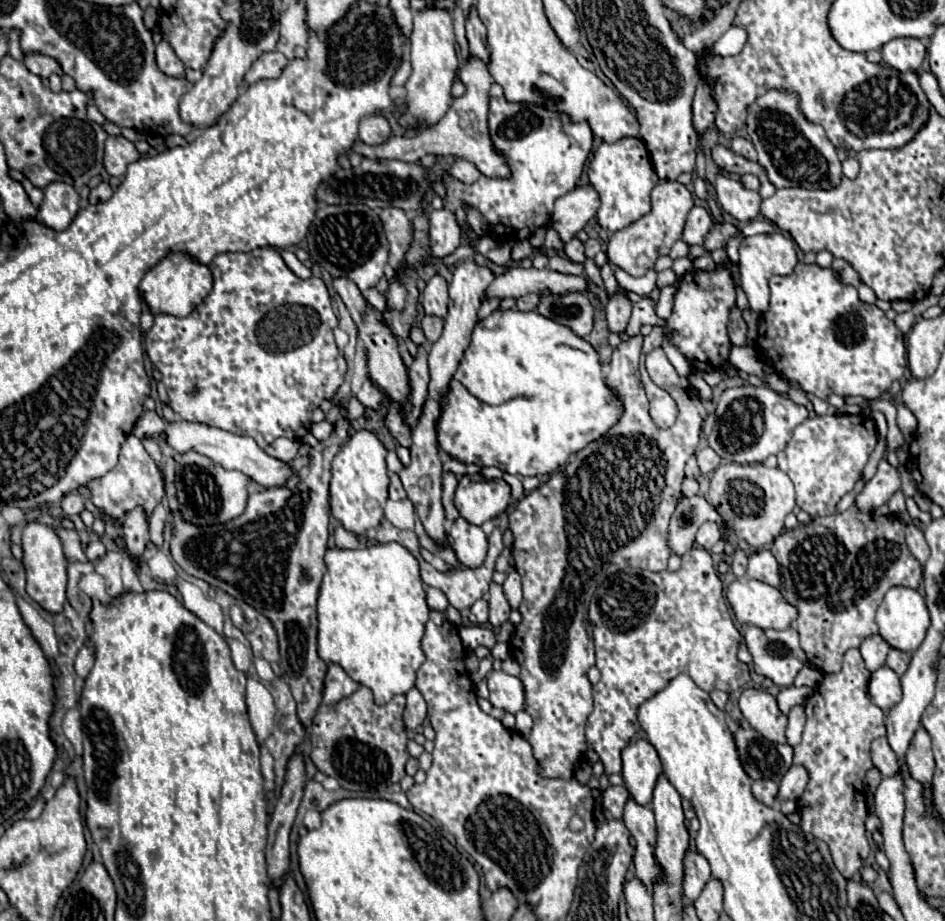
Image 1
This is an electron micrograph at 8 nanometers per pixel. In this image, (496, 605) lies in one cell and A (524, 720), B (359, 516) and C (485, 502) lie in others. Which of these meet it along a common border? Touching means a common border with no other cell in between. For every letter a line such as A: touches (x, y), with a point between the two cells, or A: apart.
A: apart
B: apart
C: apart

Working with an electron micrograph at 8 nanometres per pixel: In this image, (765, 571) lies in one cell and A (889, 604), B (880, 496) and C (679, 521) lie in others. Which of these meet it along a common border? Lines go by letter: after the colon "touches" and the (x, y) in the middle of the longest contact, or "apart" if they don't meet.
A: apart
B: apart
C: apart

